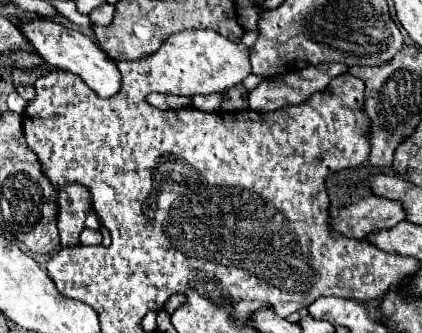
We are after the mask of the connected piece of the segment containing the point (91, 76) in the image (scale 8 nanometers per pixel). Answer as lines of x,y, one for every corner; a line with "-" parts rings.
33,18
29,20
29,24
17,24
19,32
31,42
31,46
37,50
37,54
51,66
73,72
77,76
83,78
83,82
93,88
99,96
113,96
115,92
119,92
119,84
121,84
121,74
115,66
115,62
85,34
65,28
61,24
55,24
47,18

